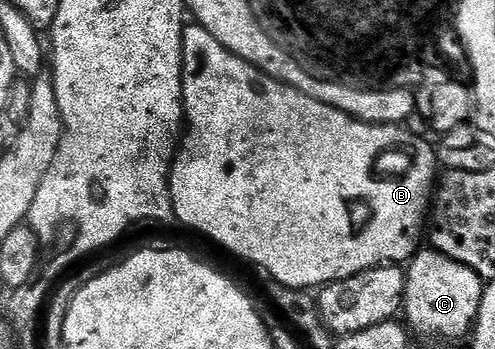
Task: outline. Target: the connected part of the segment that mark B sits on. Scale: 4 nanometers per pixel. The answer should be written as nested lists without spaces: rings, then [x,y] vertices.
[[[189,23],[182,38],[182,94],[184,95],[184,119],[186,131],[178,145],[175,160],[172,162],[170,187],[172,189],[172,210],[175,219],[181,220],[188,228],[209,236],[216,244],[221,244],[228,252],[265,268],[278,284],[291,288],[316,290],[335,280],[345,280],[354,274],[364,272],[367,268],[378,268],[381,264],[399,265],[416,255],[421,247],[420,231],[425,231],[426,217],[430,212],[430,201],[438,183],[438,152],[420,136],[407,132],[407,127],[398,124],[367,124],[355,120],[350,114],[334,106],[326,106],[310,94],[302,94],[289,84],[268,76],[250,62],[238,58],[210,30],[201,24]]]

